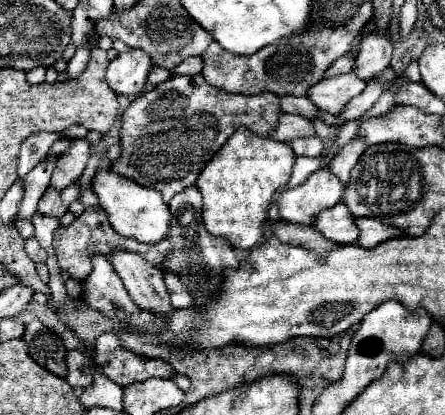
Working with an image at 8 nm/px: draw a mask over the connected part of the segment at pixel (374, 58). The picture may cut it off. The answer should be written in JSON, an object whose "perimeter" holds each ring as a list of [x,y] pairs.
{"perimeter":[[[370,33],[360,43],[354,73],[360,75],[360,79],[368,81],[380,75],[390,65],[390,59],[392,59],[392,41],[386,35]]]}

